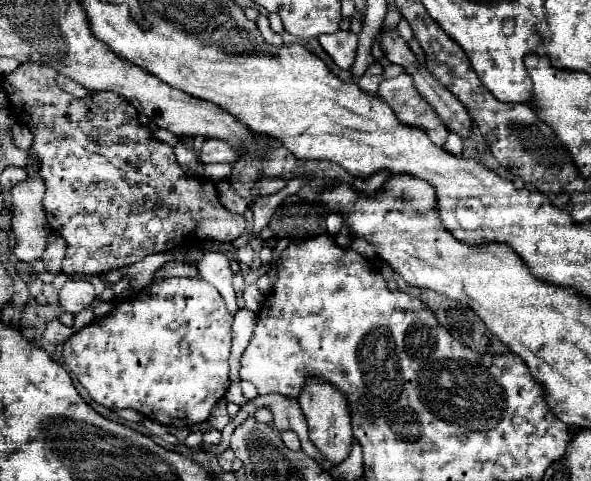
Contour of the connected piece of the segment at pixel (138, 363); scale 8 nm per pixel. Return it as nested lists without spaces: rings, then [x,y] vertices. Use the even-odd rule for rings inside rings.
[[[167,278],[167,280],[161,280],[161,282],[155,282],[147,288],[143,288],[141,292],[121,300],[105,318],[97,318],[93,324],[85,326],[83,330],[75,332],[63,346],[63,362],[67,366],[69,372],[73,372],[77,376],[77,380],[85,386],[85,390],[89,392],[89,396],[109,408],[109,410],[121,410],[121,408],[133,408],[137,412],[141,412],[143,416],[163,424],[163,426],[169,426],[169,428],[189,428],[193,424],[201,424],[209,418],[211,414],[211,408],[215,406],[215,402],[219,398],[225,396],[227,388],[229,388],[229,350],[231,350],[231,324],[233,324],[233,316],[227,312],[227,306],[225,306],[225,300],[223,296],[217,292],[215,286],[207,284],[205,280],[201,278]]]

